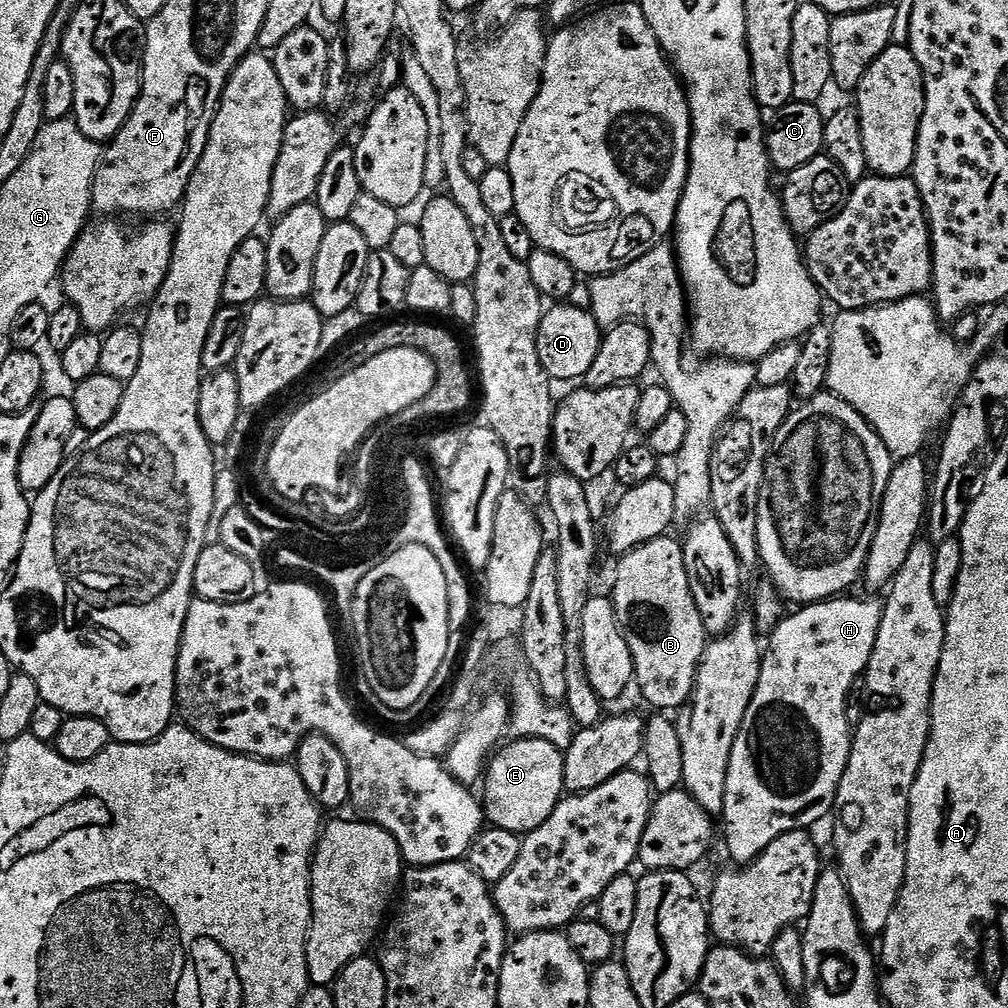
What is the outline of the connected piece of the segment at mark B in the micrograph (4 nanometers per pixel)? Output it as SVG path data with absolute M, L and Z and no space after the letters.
M668 534L659 536L656 540L640 544L637 548L623 553L617 559L620 561L616 564L616 573L612 576L612 592L610 591L612 609L620 633L622 638L626 638L626 646L630 650L635 687L640 687L645 702L653 704L656 710L676 710L688 700L696 677L696 668L700 665L700 655L706 647L704 623L698 614L698 606L694 606L690 582L686 582L682 544L679 539L671 540L670 537Z

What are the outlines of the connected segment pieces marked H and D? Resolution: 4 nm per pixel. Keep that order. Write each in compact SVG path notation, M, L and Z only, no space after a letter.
M833 598L830 600L821 600L818 604L805 604L803 606L797 607L795 609L796 613L791 616L791 614L785 615L781 619L780 623L772 629L770 635L766 640L766 647L763 649L762 655L760 657L760 673L758 674L758 682L754 686L754 692L750 698L746 710L744 711L744 717L740 723L740 729L736 732L736 737L732 743L732 749L730 750L730 758L728 759L728 769L726 770L726 784L724 786L724 803L722 805L722 813L724 812L724 844L728 847L728 856L733 861L731 862L736 866L743 866L751 862L751 860L762 852L770 844L774 842L774 838L778 838L782 834L793 830L808 830L811 829L811 824L816 824L824 815L831 813L834 808L834 801L836 798L836 791L840 785L840 779L842 774L846 770L846 762L848 761L848 755L852 749L852 738L853 733L850 731L850 724L848 728L848 718L844 714L844 703L848 700L848 691L852 688L852 679L859 677L863 673L864 669L868 666L868 658L872 653L873 642L876 640L877 628L880 625L880 613L882 611L882 604L879 599L877 600L844 600L848 598Z
M560 302L545 311L536 327L536 350L540 364L553 381L579 381L590 370L598 354L602 335L601 325L591 311L575 308L572 302Z

